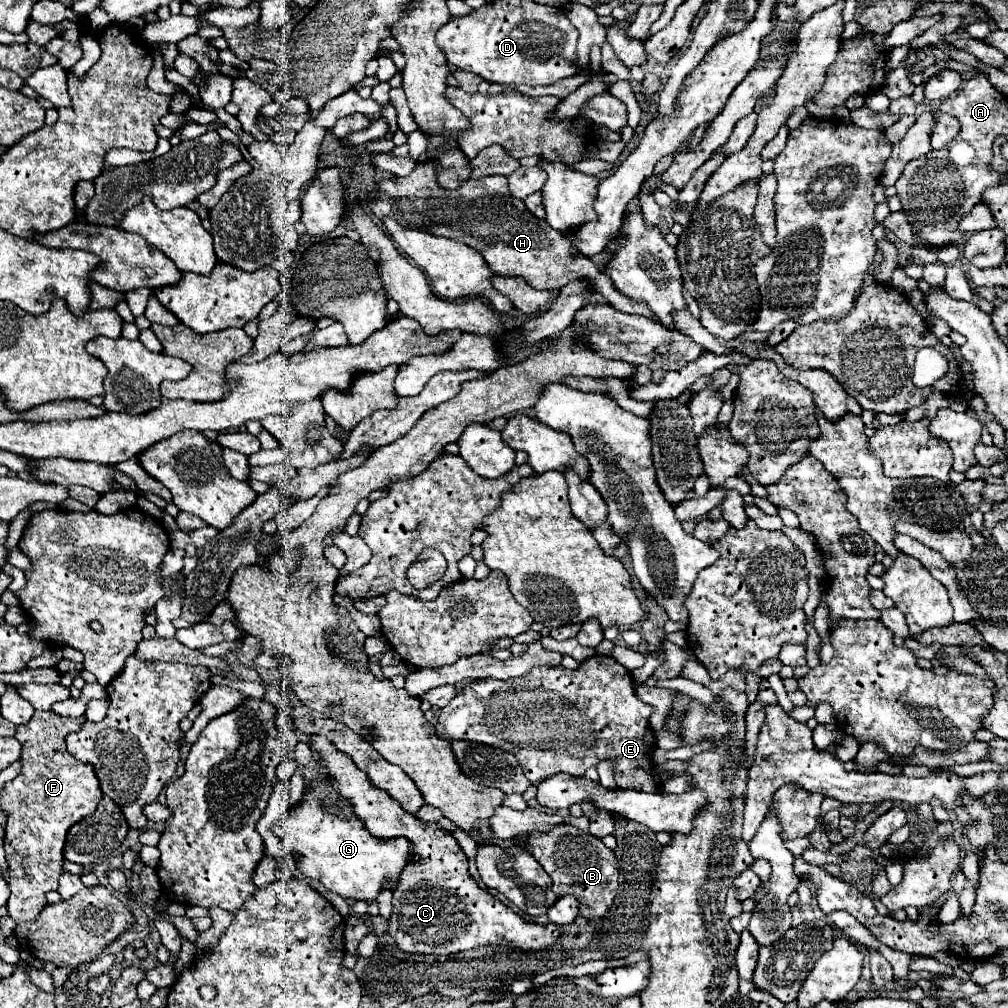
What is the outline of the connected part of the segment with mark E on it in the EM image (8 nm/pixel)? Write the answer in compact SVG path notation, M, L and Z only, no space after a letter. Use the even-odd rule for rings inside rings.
M594 655L592 659L580 663L580 667L574 671L564 669L562 665L534 667L526 675L506 681L490 679L490 677L468 681L462 687L462 691L444 709L440 709L436 735L448 741L474 741L474 743L486 743L492 747L506 749L508 753L516 755L516 759L524 769L524 775L530 779L532 785L540 785L540 781L556 773L570 773L574 777L580 777L586 773L588 767L594 767L600 761L608 759L614 763L614 779L620 789L658 793L660 783L656 781L656 777L650 775L652 751L656 747L654 731L648 725L650 713L652 707L634 695L630 671L620 663L616 663L612 657ZM568 685L572 685L574 695L570 695ZM538 711L540 713L554 711L554 717L536 717L534 713Z

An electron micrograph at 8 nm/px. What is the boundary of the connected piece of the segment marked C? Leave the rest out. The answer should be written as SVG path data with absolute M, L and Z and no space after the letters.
M312 735L310 741L312 741L312 749L316 749L322 755L322 765L328 771L328 775L336 781L336 789L340 789L342 797L348 797L352 801L356 815L366 823L368 831L374 837L384 837L384 839L406 837L412 845L412 849L410 849L412 859L408 861L408 865L404 867L404 873L400 875L400 881L396 883L394 897L392 897L392 917L388 921L390 923L388 931L402 951L424 953L424 955L426 953L450 955L450 953L474 949L478 945L510 945L510 947L530 951L530 949L546 949L556 943L560 933L554 925L544 927L544 925L524 921L512 909L508 909L504 903L500 903L492 893L488 893L476 885L476 881L468 873L468 859L466 859L464 851L460 849L456 839L450 837L450 833L446 829L432 825L432 823L424 823L412 813L404 813L404 809L400 809L400 805L396 805L396 801L392 801L384 791L372 789L372 783L368 781L368 777L364 777L364 773L360 769L356 769L356 765L352 765L352 759L348 755L336 751L334 745L330 745L330 741L326 741L324 735Z

